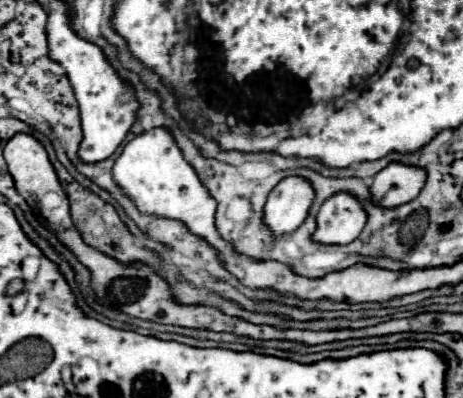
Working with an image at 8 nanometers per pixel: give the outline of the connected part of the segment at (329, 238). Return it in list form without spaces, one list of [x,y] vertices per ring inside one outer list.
[[[335,193],[317,213],[317,231],[313,235],[319,243],[347,245],[359,237],[367,223],[367,213],[361,201],[351,193]]]

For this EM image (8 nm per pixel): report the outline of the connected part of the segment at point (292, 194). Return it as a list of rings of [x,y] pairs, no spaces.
[[[293,175],[279,181],[279,185],[269,193],[263,223],[273,233],[291,233],[307,217],[315,199],[315,189],[309,179]]]

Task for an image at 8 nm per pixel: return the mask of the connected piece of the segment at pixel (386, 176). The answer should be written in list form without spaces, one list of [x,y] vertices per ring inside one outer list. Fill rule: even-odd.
[[[393,161],[373,177],[371,195],[381,207],[397,207],[413,201],[423,189],[425,181],[427,171],[423,167]]]

